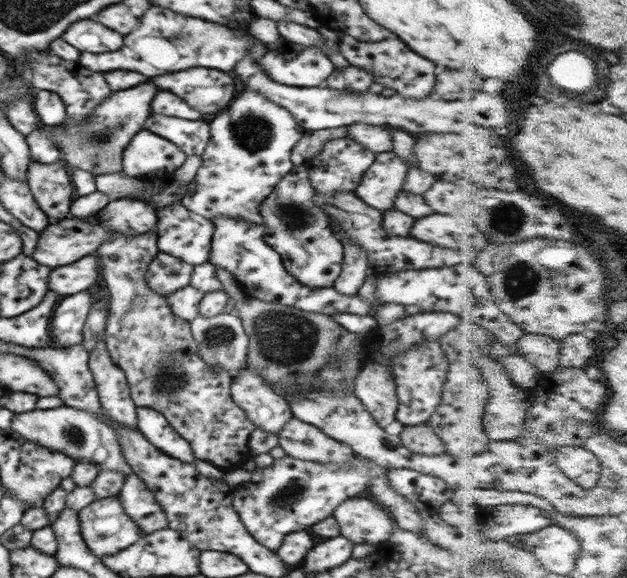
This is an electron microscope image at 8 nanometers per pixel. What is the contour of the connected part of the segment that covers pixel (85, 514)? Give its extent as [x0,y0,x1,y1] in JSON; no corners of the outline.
[78,496,141,559]

